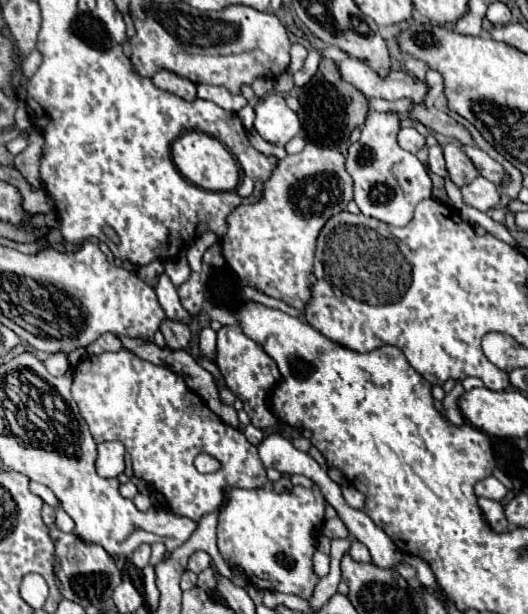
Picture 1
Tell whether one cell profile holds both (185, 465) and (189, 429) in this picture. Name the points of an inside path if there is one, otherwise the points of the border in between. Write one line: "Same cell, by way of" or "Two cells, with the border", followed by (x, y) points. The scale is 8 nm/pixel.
Same cell, by way of (183, 466), (175, 454), (184, 435)

